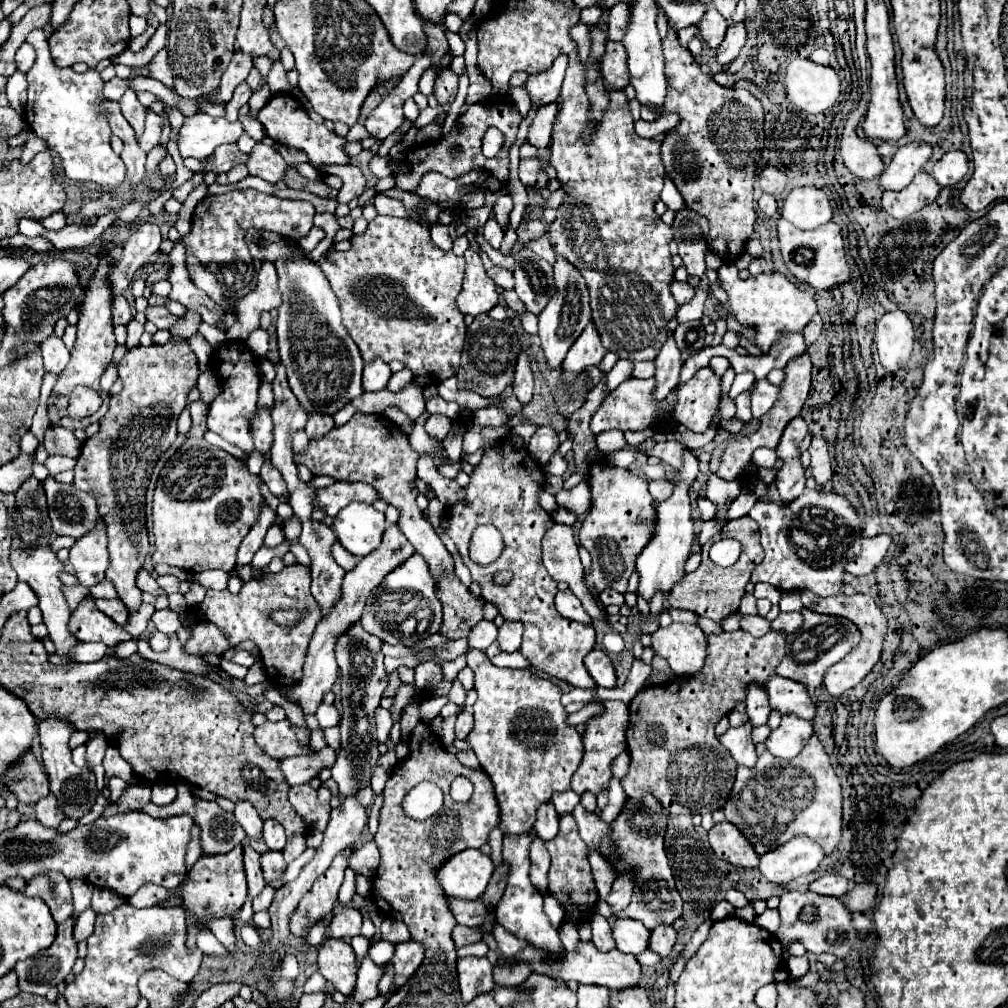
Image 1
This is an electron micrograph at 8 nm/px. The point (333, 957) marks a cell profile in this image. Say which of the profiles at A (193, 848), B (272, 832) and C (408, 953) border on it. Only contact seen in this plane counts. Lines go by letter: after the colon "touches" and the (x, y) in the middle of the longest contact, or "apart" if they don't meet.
A: apart
B: apart
C: apart

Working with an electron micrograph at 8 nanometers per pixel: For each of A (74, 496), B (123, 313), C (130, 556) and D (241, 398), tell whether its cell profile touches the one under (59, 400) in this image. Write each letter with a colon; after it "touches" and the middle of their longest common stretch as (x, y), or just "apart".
A: apart
B: touches (110, 312)
C: touches (107, 410)
D: apart

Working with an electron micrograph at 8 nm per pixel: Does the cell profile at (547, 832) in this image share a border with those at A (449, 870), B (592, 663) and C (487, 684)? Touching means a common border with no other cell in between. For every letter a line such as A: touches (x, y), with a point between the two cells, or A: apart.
A: apart
B: apart
C: touches (537, 811)

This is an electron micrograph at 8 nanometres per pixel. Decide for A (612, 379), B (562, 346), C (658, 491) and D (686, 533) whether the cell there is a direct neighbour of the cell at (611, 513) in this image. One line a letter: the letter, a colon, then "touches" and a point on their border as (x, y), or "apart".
A: apart
B: apart
C: touches (650, 493)
D: touches (649, 538)

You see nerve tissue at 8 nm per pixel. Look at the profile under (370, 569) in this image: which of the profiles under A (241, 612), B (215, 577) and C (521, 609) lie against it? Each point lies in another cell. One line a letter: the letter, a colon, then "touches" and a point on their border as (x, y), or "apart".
A: touches (305, 653)
B: apart
C: apart

